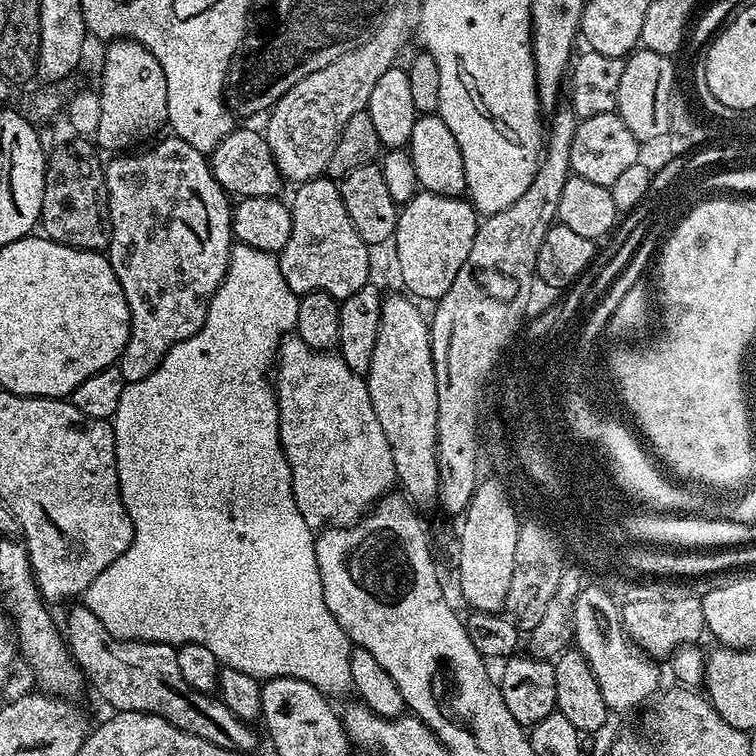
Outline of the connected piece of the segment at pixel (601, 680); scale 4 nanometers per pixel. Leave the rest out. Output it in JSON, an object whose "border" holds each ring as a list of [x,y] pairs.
{"border":[[[582,587],[574,602],[573,634],[575,651],[582,653],[586,662],[590,664],[590,670],[594,670],[594,678],[598,678],[598,690],[602,690],[602,698],[606,698],[606,706],[613,713],[628,712],[639,704],[647,705],[657,695],[656,687],[660,684],[660,672],[656,669],[657,661],[630,639],[621,620],[621,607],[612,600],[607,587]]]}

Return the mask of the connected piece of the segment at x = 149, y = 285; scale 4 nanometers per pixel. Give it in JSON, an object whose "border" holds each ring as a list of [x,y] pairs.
{"border":[[[168,134],[165,140],[159,140],[148,146],[153,148],[116,154],[109,159],[112,161],[104,164],[108,217],[112,227],[106,255],[126,294],[132,319],[132,337],[126,342],[118,361],[125,384],[133,384],[149,376],[174,345],[200,329],[206,318],[208,303],[228,269],[234,243],[233,205],[228,204],[229,193],[214,178],[209,157],[194,150],[194,146],[181,136]]]}

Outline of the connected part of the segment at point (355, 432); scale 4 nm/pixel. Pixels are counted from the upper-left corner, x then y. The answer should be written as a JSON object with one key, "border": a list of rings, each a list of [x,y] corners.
{"border":[[[289,334],[280,342],[274,365],[274,387],[280,423],[280,449],[290,466],[298,514],[306,518],[306,526],[313,530],[357,523],[383,496],[389,495],[397,483],[394,454],[390,454],[390,442],[386,442],[378,414],[374,414],[367,379],[361,373],[350,370],[339,354],[316,352],[306,346],[300,336]]]}

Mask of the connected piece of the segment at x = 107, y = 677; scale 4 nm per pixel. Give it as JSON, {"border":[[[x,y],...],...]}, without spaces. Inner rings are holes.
{"border":[[[83,602],[73,603],[69,608],[72,609],[68,612],[68,621],[62,624],[68,651],[84,673],[85,681],[109,704],[109,709],[160,716],[186,734],[194,734],[238,754],[255,750],[256,732],[252,729],[255,727],[230,714],[215,695],[190,687],[186,678],[182,678],[173,645],[154,644],[151,640],[119,640],[94,618]]]}

